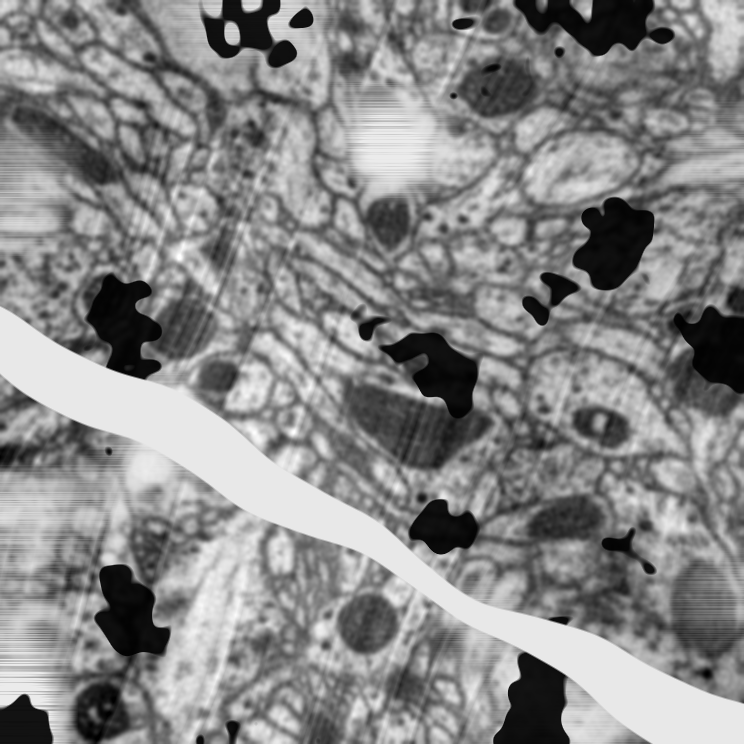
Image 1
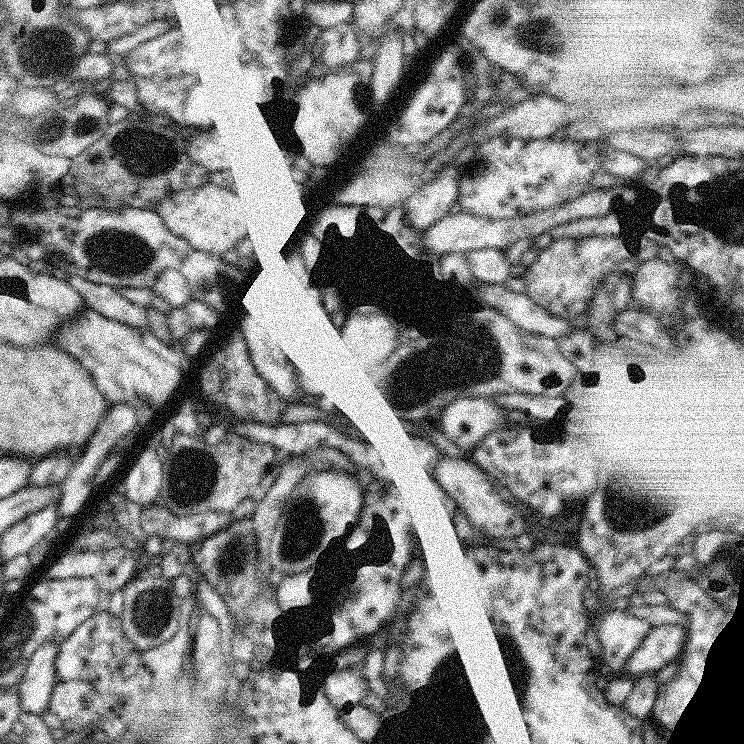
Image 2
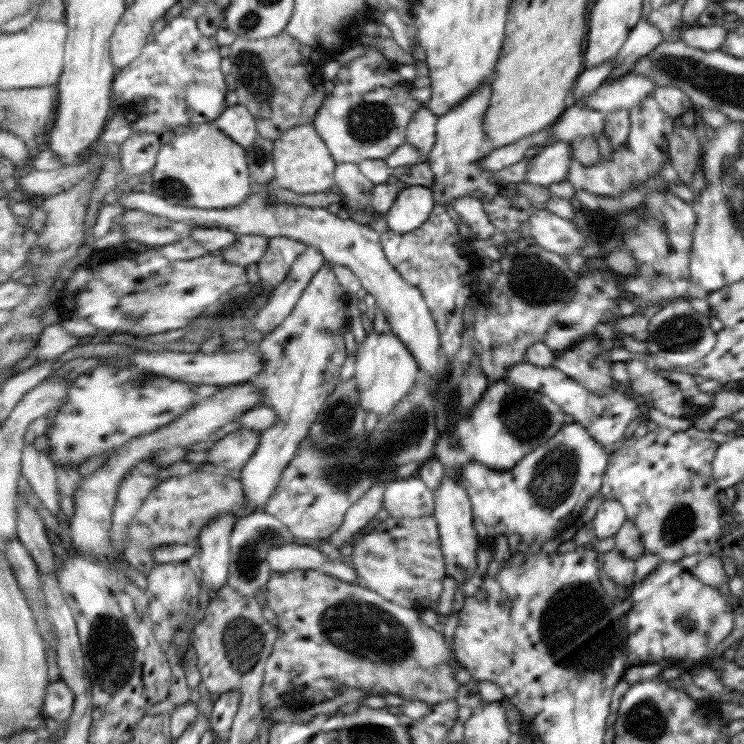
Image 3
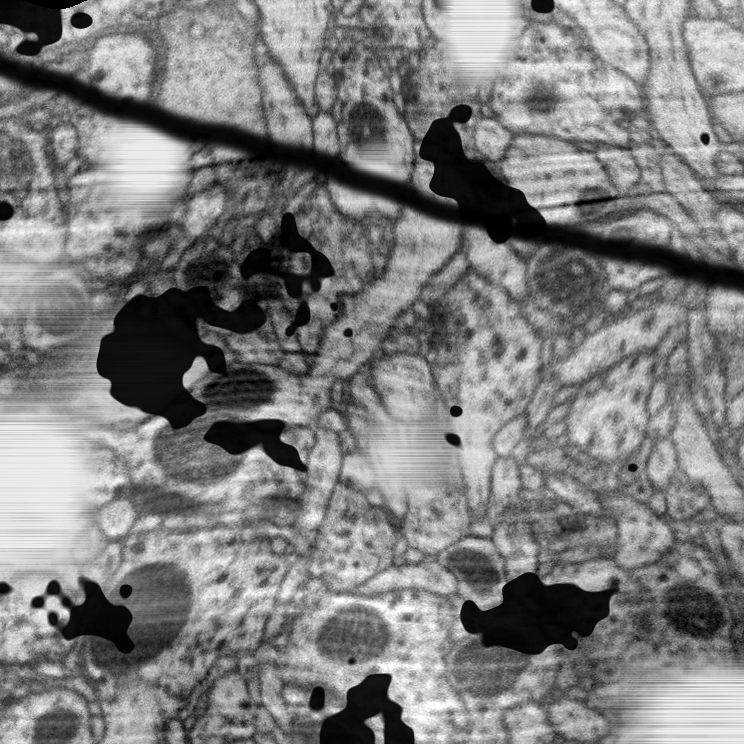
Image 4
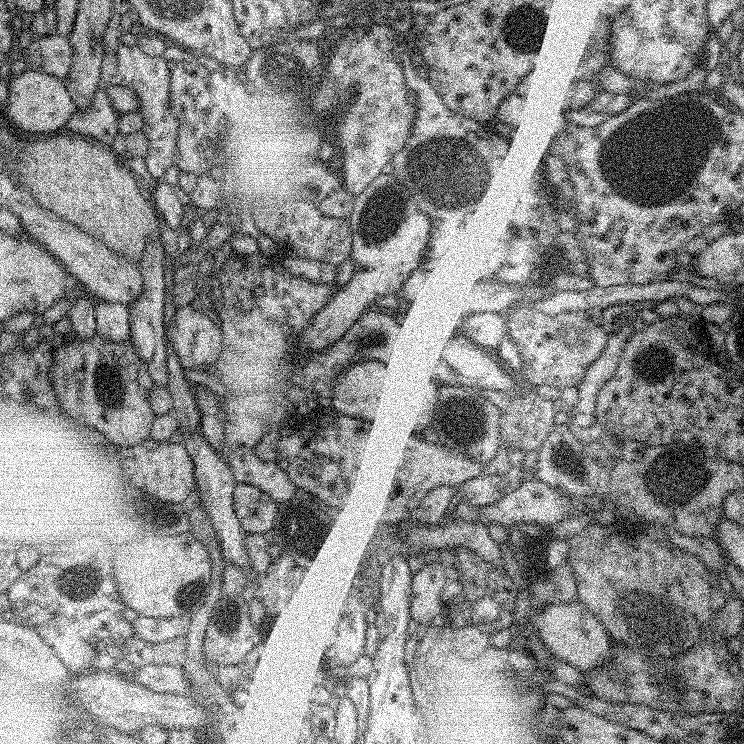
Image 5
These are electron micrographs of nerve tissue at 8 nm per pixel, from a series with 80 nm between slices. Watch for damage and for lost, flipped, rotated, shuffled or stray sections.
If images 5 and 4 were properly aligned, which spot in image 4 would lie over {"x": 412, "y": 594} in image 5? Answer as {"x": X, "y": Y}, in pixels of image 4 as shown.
{"x": 618, "y": 372}

